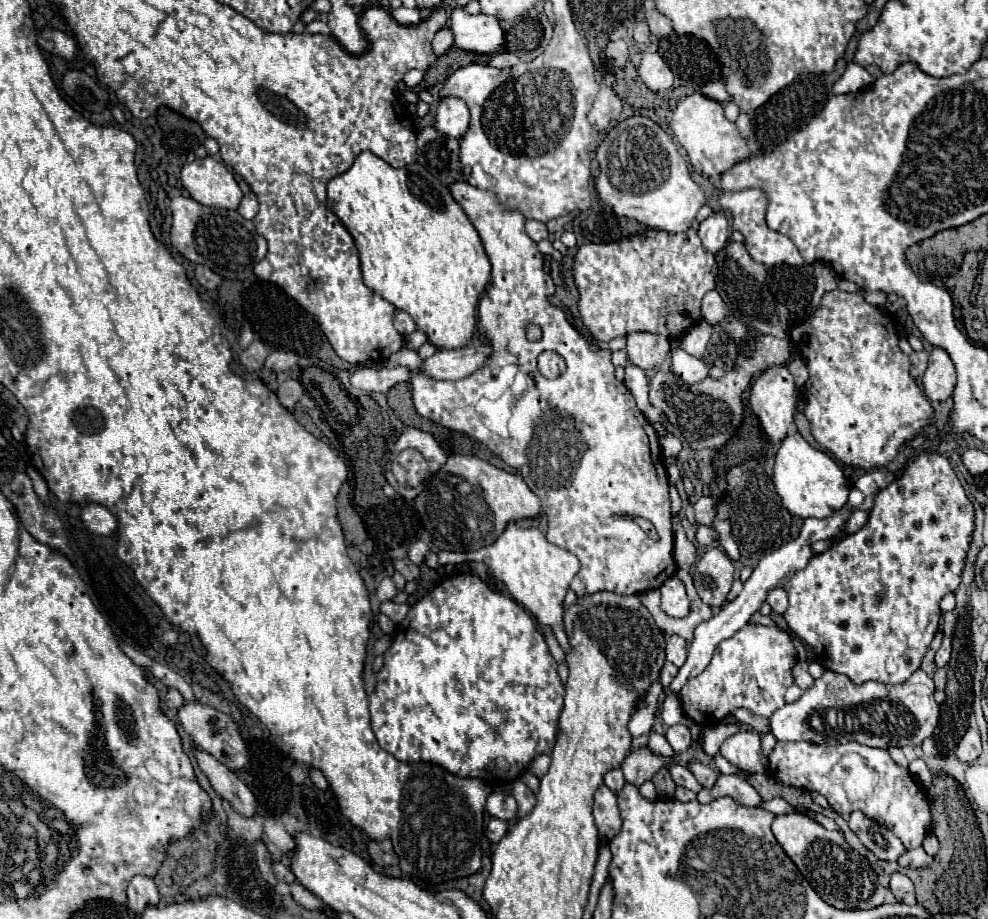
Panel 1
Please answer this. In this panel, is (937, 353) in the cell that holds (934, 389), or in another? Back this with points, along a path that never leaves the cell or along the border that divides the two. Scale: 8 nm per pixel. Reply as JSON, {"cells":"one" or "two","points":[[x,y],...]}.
{"cells":"one","points":[[936,375]]}

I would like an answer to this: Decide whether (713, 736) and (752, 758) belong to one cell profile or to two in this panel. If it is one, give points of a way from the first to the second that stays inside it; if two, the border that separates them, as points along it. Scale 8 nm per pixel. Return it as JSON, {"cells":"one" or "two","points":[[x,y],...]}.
{"cells":"two","points":[[719,753],[721,745],[724,743],[724,740],[726,738],[729,738],[731,735],[734,735],[737,731],[739,731],[739,729],[743,727]]}

